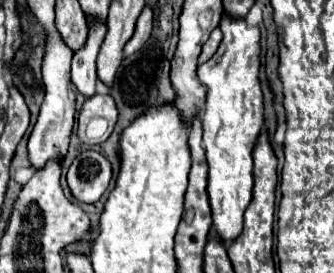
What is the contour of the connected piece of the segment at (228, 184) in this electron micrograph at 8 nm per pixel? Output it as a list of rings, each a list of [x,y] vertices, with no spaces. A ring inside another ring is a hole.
[[[221,17],[223,43],[197,75],[209,87],[203,121],[203,149],[207,153],[207,195],[213,213],[213,233],[223,241],[235,241],[243,231],[243,213],[253,191],[253,147],[263,129],[263,93],[259,85],[259,27],[249,27],[243,19]]]

